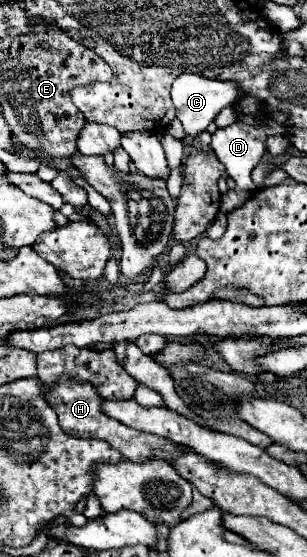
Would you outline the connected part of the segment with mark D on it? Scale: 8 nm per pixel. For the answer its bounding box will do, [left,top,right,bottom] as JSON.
[210,121,266,213]

